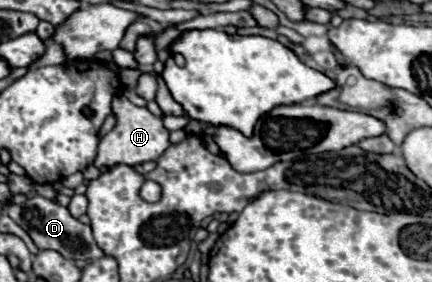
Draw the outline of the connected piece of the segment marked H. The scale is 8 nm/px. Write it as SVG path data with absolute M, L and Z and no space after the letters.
M116 96L112 102L112 110L118 118L114 130L110 130L98 146L98 158L94 162L96 168L110 168L110 166L118 166L118 164L126 164L126 166L136 166L142 162L150 162L150 160L158 160L160 154L164 154L164 150L170 146L168 140L168 130L162 124L162 118L150 114L146 108L138 108L134 106L128 98L124 96Z

